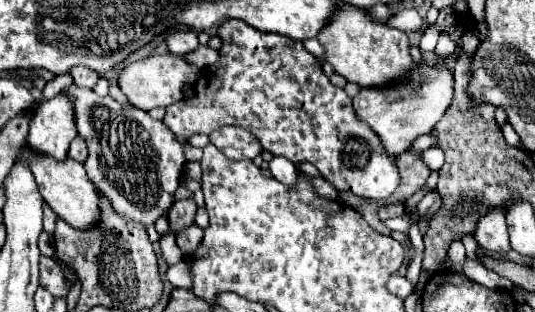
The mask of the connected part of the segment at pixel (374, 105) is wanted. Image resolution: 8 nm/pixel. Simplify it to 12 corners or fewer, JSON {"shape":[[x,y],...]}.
{"shape":[[415,65],[409,83],[353,97],[395,161],[443,117],[453,75]]}

